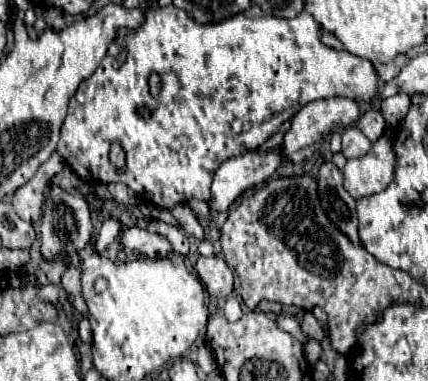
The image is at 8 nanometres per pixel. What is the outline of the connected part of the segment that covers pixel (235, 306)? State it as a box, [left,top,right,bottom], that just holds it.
[224,296,242,322]

